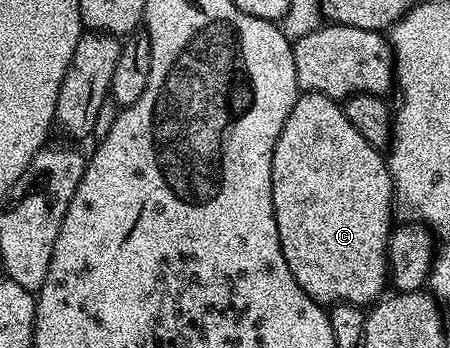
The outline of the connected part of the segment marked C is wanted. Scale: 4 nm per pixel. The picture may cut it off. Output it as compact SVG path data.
M311 92L297 97L282 132L276 137L272 199L282 256L286 256L294 280L298 280L306 296L325 308L331 308L337 302L364 308L385 293L384 285L387 287L390 282L388 236L394 229L392 177L385 155L371 146L350 120L346 120L343 105L337 99Z

